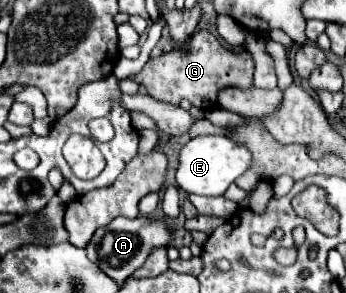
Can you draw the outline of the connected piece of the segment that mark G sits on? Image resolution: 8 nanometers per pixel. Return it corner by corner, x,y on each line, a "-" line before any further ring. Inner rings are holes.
197,30
189,44
187,50
171,50
159,58
151,58
139,74
133,76
143,90
149,96
155,96
157,100
169,102
169,104
179,104
181,100
189,100
201,110
217,106
217,92
227,86
237,86
237,88
251,88
253,86
253,58
245,50
241,54
235,54
219,44
219,40
209,32
209,30

